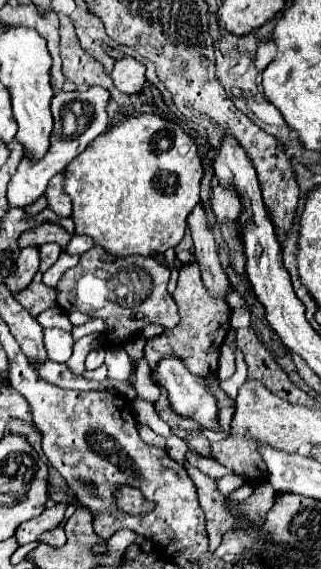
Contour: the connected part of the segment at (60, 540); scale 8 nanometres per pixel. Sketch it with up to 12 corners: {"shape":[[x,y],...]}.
{"shape":[[64,529],[42,533],[40,541],[52,547],[66,543]]}

